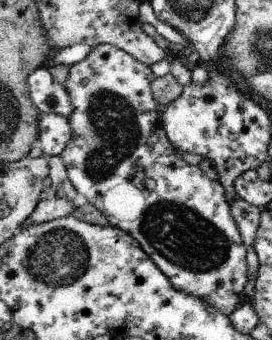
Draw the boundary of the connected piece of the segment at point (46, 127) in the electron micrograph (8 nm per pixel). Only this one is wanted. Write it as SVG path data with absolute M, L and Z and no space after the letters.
M40 113L37 124L37 141L41 142L44 155L57 156L71 141L71 128L68 118L59 114Z

